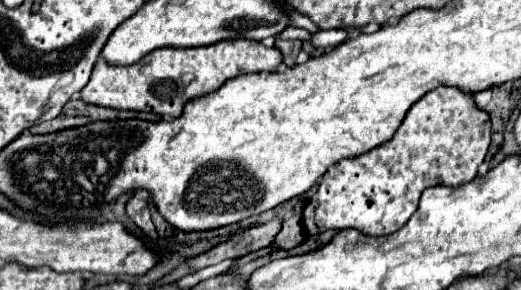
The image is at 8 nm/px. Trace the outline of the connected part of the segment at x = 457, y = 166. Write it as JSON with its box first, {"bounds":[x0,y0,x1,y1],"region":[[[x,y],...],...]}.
{"bounds":[303,85,489,237],"region":[[[441,85],[413,103],[393,139],[327,169],[317,193],[303,207],[305,231],[317,235],[327,229],[357,229],[373,237],[391,235],[413,215],[423,189],[473,181],[489,145],[489,113],[475,105],[473,93]]]}

